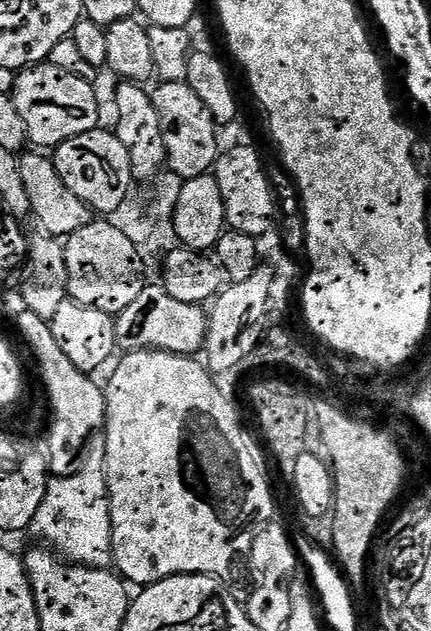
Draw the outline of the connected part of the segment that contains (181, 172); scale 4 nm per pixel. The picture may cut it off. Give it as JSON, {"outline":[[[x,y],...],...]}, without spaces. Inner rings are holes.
{"outline":[[[160,81],[155,85],[157,87],[151,88],[150,94],[154,101],[154,109],[158,109],[158,121],[162,125],[162,141],[166,141],[167,170],[173,171],[180,181],[209,174],[222,154],[220,139],[216,136],[218,125],[210,109],[202,105],[202,97],[198,97],[198,93],[194,93],[194,89],[190,89],[190,85],[186,82]]]}

